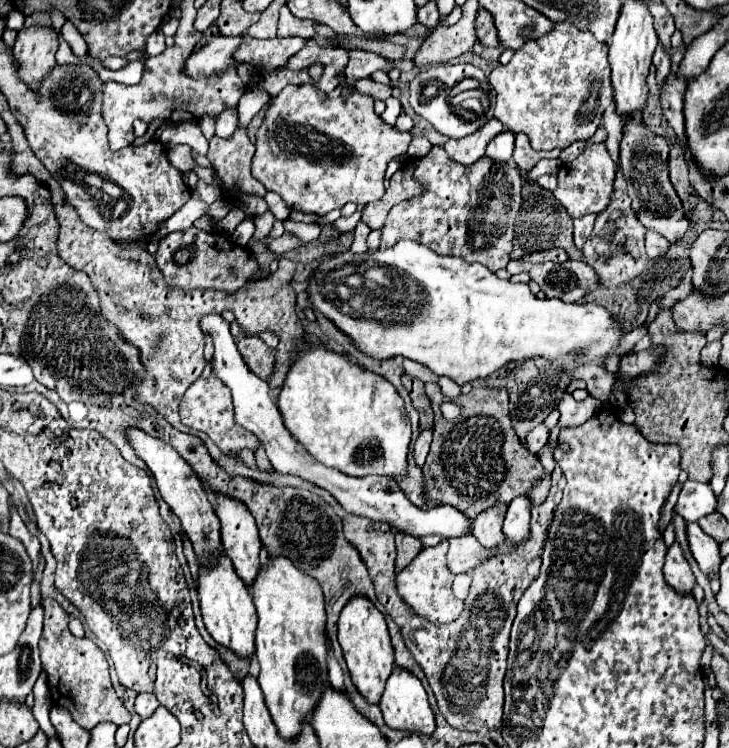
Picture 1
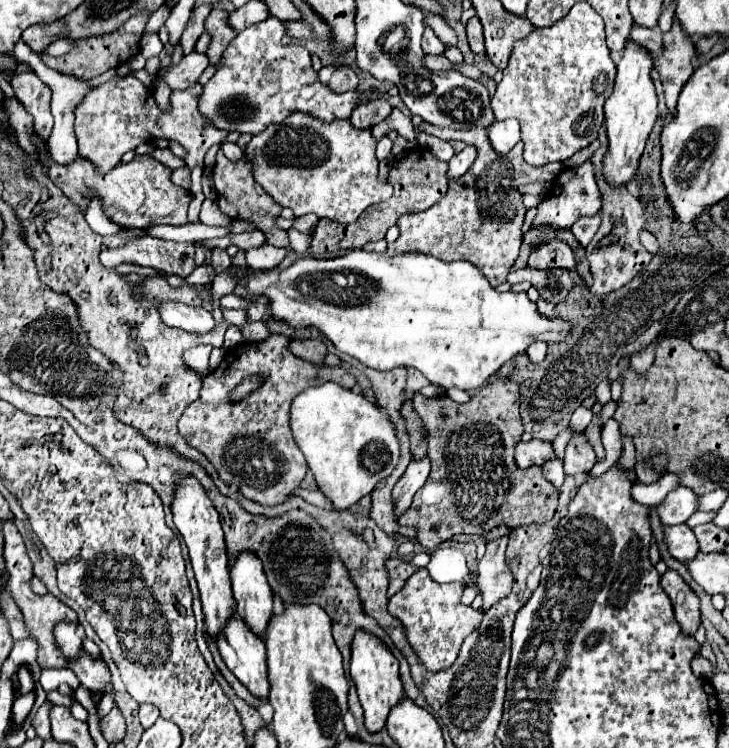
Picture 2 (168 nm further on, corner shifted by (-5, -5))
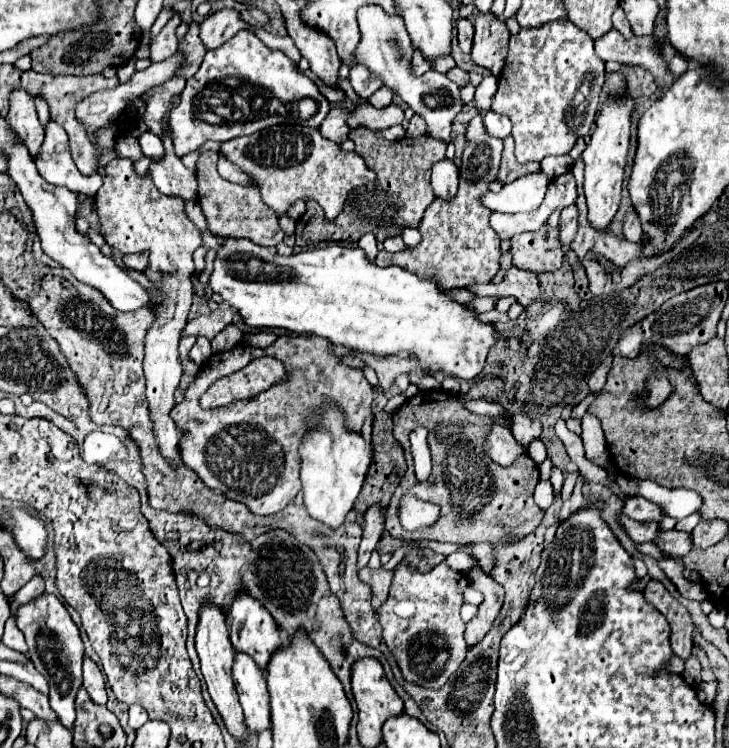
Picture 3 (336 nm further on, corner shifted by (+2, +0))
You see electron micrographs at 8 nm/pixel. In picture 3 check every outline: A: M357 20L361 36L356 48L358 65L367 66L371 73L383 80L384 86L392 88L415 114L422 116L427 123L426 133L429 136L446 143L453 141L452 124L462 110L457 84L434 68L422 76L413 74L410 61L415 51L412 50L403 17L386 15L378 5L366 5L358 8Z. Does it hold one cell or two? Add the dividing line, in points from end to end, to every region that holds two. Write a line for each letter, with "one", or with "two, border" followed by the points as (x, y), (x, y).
A: one

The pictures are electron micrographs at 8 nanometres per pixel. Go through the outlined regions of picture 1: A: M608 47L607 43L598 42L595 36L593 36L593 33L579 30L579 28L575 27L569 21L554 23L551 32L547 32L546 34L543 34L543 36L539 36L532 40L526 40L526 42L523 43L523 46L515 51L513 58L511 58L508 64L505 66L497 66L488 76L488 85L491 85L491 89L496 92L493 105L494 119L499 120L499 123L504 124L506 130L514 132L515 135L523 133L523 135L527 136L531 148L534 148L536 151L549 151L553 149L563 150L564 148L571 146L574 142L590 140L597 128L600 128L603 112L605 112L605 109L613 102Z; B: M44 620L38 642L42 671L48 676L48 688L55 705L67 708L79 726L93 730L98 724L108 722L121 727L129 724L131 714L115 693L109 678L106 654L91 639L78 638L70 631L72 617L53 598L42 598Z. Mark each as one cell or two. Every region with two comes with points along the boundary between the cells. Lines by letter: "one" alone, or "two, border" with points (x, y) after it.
A: one
B: one

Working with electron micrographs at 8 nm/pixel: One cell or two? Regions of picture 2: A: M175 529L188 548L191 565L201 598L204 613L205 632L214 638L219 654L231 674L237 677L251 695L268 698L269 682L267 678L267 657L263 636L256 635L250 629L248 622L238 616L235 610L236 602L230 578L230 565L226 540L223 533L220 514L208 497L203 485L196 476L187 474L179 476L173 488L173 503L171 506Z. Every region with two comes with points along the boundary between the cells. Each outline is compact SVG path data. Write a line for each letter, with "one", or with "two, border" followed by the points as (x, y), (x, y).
A: two, border (235, 610), (223, 623), (215, 638)

